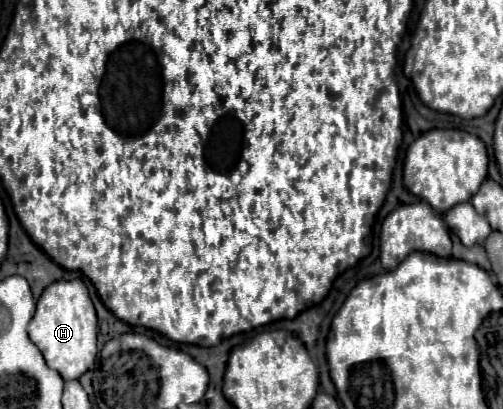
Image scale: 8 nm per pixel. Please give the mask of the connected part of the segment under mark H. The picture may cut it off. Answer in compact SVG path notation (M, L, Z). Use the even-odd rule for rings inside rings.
M81 279L51 283L37 301L37 311L29 323L29 339L43 353L47 365L65 381L79 379L97 362L97 315Z

